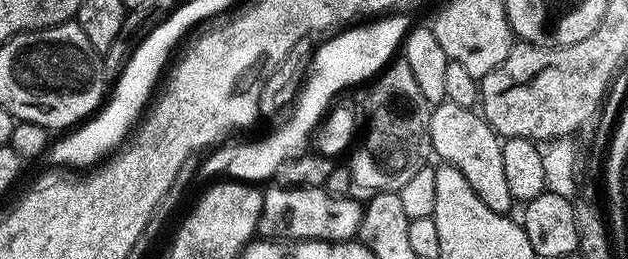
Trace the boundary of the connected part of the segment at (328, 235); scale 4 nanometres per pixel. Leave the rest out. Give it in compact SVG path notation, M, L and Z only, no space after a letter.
M325 189L319 194L273 194L273 206L261 203L261 218L257 234L265 240L296 240L299 242L351 242L361 229L362 203L352 202L352 197L333 199Z

